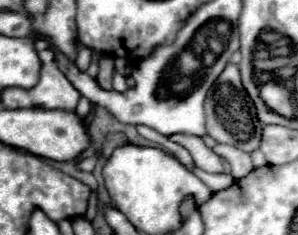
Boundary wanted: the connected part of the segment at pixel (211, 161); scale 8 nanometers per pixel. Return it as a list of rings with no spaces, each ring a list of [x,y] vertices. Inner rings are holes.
[[[174,134],[174,136],[170,136],[170,138],[190,150],[190,154],[192,154],[192,158],[194,158],[194,162],[196,162],[198,168],[202,168],[202,170],[206,170],[206,172],[222,172],[222,170],[224,170],[222,158],[216,156],[216,154],[202,142],[202,138],[198,138],[198,136],[184,136],[184,134]]]

